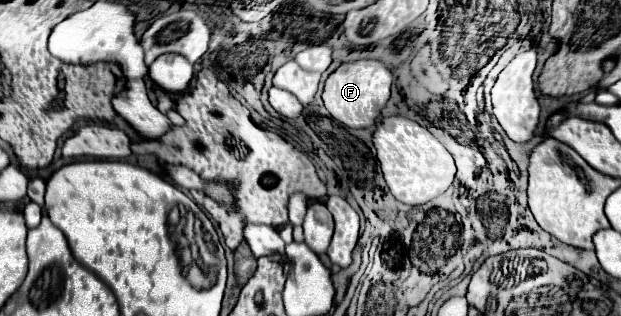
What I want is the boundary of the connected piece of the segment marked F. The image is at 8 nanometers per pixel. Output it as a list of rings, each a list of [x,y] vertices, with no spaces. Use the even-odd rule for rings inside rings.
[[[356,60],[340,64],[328,78],[322,92],[324,106],[340,124],[348,128],[370,128],[374,126],[380,110],[390,98],[392,74],[380,60]]]

